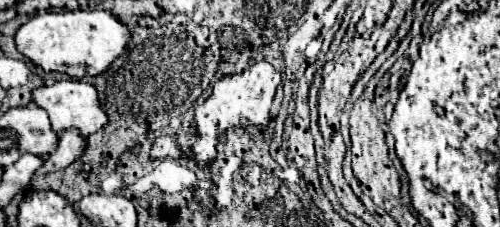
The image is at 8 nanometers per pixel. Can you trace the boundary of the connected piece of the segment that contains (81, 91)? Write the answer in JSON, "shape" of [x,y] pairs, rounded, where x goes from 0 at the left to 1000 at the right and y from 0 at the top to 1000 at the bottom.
{"shape":[[[128,348],[108,374],[76,383],[64,401],[64,445],[100,507],[100,551],[112,586],[148,559],[164,586],[164,604],[176,604],[176,595],[192,586],[196,568],[204,568],[212,542],[212,498],[196,463],[196,419],[192,419],[188,374],[168,366],[168,357]]]}

